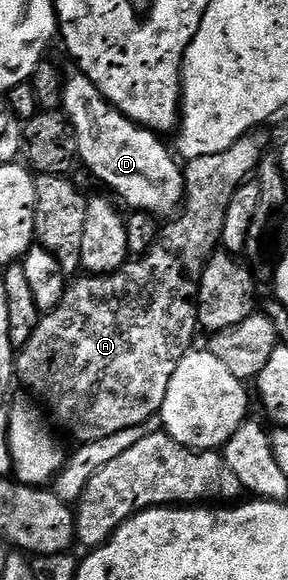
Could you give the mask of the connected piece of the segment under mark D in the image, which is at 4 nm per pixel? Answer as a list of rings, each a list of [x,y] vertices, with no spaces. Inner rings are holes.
[[[72,71],[68,77],[66,74],[61,88],[61,112],[71,125],[77,157],[80,162],[83,160],[84,167],[101,184],[108,185],[110,192],[124,206],[128,205],[128,210],[151,213],[158,219],[178,214],[183,203],[183,169],[168,142],[166,145],[163,142],[166,140],[154,129],[130,121],[122,111],[110,105],[84,73]]]

